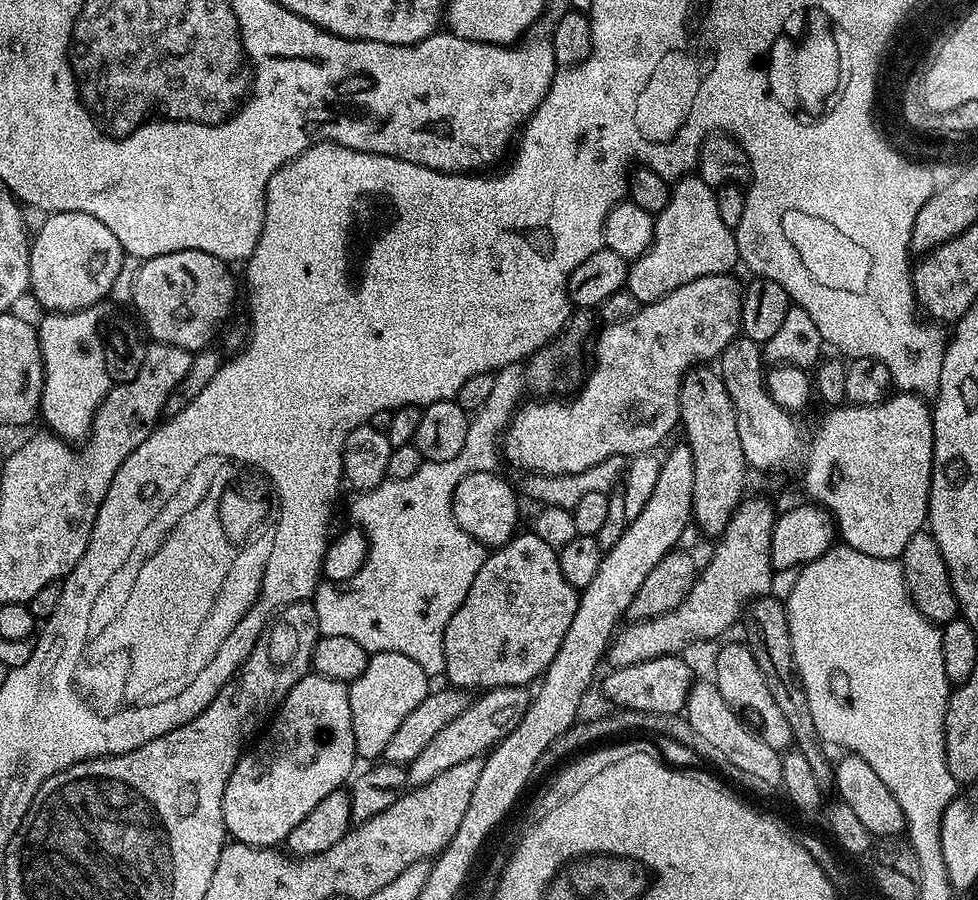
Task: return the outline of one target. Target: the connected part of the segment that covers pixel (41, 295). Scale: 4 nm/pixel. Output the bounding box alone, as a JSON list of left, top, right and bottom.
[30,212,126,312]

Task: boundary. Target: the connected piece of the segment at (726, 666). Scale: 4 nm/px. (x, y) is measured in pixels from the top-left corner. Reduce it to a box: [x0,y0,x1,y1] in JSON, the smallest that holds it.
[714,643,793,754]

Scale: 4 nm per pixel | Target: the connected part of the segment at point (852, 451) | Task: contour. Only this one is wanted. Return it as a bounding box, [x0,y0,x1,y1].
[718,335,932,560]

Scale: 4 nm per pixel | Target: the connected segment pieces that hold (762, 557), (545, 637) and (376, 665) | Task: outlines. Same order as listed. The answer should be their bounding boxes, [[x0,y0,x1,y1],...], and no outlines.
[[607,500,777,668],[443,530,580,690],[348,652,430,762]]

